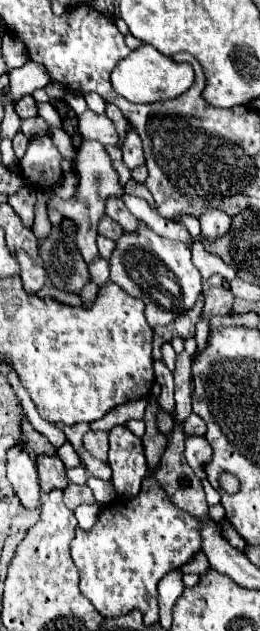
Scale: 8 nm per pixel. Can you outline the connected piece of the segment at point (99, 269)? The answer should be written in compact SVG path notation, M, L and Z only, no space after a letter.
M100 256L100 260L92 260L92 262L88 264L88 270L90 270L90 278L92 278L98 286L102 286L104 282L108 282L110 268L108 268L108 260L104 260L102 256Z

